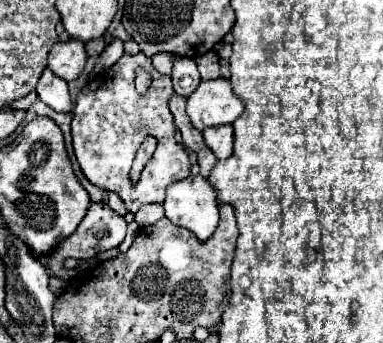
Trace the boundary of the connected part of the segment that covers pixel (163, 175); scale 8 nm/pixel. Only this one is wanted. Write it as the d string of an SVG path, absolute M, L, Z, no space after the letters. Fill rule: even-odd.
M139 52L133 56L131 54L121 56L113 68L105 70L105 74L99 74L93 82L89 82L77 94L75 100L71 132L73 132L75 156L83 174L91 184L119 194L127 210L133 214L145 204L153 202L161 204L165 200L165 188L171 182L177 182L191 174L189 154L185 146L175 140L177 128L169 110L171 94L173 94L171 76L157 72L151 64L151 58ZM137 68L145 68L153 76L153 82L145 94L137 94L133 84ZM147 136L153 136L157 140L157 150L153 158L147 162L141 180L135 186L131 186L129 182L131 164L137 148Z

